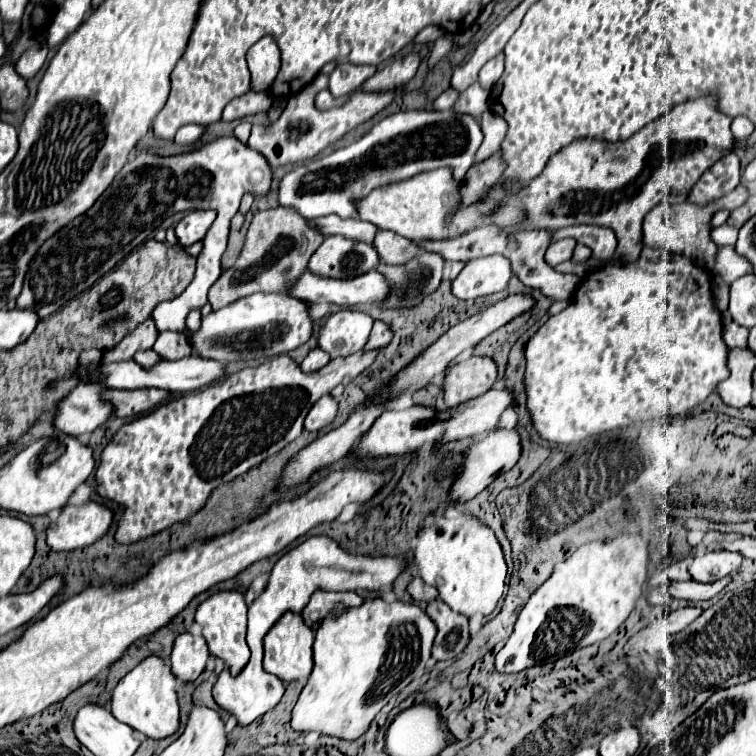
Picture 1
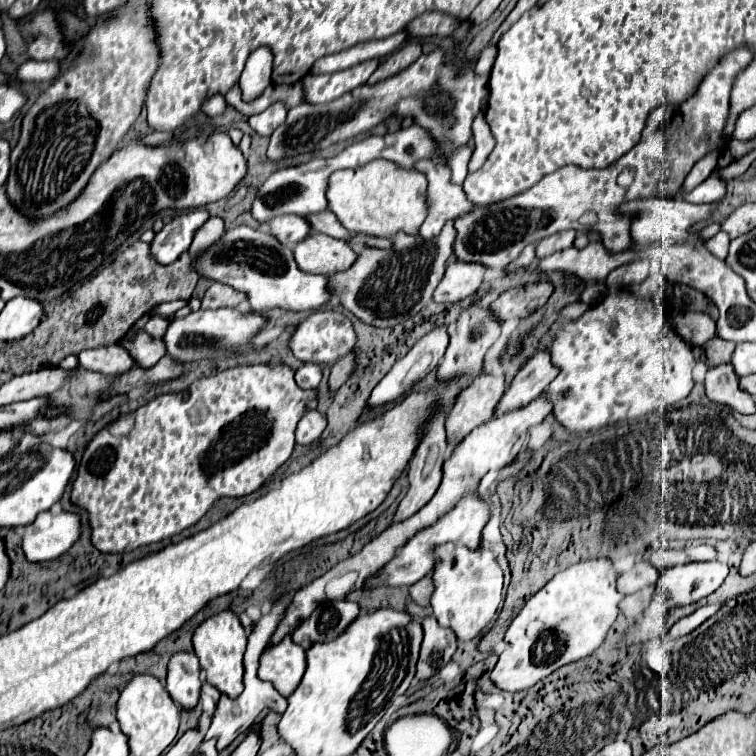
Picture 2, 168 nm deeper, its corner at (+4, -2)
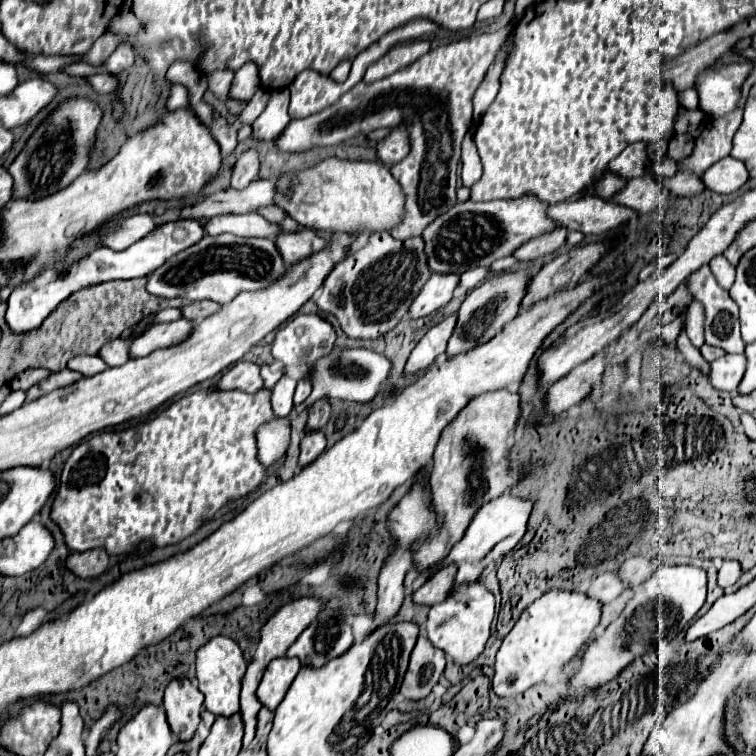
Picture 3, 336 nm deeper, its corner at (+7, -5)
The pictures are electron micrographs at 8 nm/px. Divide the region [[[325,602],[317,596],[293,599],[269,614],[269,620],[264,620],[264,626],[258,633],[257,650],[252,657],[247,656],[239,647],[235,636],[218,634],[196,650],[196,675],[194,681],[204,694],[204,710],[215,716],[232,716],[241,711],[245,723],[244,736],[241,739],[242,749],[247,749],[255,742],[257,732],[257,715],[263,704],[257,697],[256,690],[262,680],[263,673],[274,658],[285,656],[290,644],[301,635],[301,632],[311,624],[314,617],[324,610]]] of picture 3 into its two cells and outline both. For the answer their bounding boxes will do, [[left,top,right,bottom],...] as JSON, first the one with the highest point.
[[240,596,325,749],[194,634,248,716]]

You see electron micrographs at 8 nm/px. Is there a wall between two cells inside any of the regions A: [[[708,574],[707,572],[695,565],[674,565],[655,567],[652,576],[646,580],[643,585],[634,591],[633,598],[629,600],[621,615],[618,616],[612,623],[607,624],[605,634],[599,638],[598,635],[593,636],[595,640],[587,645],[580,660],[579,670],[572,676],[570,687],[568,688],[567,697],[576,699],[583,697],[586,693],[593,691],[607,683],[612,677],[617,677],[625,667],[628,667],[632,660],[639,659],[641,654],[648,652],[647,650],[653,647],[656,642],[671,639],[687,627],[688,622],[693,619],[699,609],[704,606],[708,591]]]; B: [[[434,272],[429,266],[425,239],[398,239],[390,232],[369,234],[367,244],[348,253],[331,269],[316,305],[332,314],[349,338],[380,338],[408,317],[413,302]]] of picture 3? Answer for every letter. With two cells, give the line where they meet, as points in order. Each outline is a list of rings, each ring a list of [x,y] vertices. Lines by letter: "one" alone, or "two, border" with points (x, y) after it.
A: one
B: one

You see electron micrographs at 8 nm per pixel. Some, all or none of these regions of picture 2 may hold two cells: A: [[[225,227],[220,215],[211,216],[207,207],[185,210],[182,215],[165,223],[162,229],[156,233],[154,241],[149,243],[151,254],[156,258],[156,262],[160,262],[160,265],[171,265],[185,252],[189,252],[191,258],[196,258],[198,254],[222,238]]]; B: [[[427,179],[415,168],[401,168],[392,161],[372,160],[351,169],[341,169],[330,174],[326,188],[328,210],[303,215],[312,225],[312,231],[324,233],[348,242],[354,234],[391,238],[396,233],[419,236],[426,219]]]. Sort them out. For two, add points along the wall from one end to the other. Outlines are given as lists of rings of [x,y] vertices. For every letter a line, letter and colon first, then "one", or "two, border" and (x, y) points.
A: two, border (211, 217), (194, 234), (188, 247), (189, 251)
B: two, border (328, 209), (340, 223), (353, 234)

